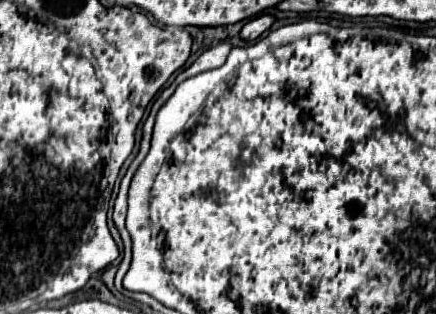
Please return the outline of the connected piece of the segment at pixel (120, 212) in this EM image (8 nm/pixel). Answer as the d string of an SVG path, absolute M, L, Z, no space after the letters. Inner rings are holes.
M138 151L136 159L130 163L130 167L128 167L128 171L126 171L124 179L122 179L122 185L120 185L120 191L118 191L116 203L114 203L114 215L112 215L112 217L114 217L114 225L118 227L118 231L120 231L122 239L124 239L124 247L128 247L128 243L130 243L130 235L128 235L128 231L126 231L126 227L124 227L124 219L126 219L126 195L128 195L128 185L130 185L130 181L132 181L132 175L136 173L138 165L140 165L140 163L142 163L142 159L146 157L146 153L148 153L148 151Z

